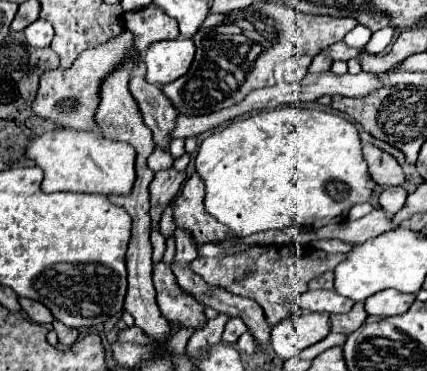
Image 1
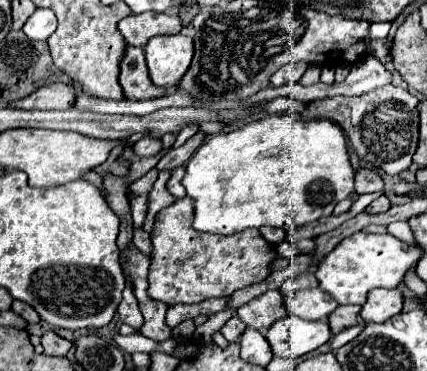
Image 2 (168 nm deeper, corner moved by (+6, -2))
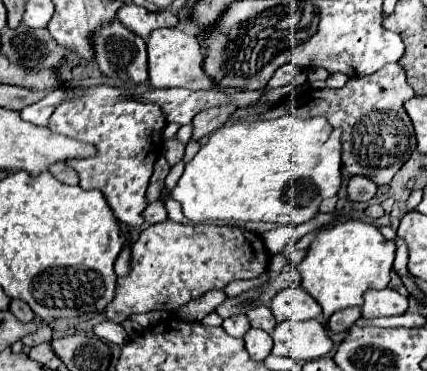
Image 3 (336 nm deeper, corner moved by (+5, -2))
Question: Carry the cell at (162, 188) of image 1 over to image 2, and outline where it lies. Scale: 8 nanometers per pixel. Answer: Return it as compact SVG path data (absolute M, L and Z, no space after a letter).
M197 132L193 138L189 138L181 148L177 148L177 150L171 150L171 152L167 152L159 162L157 162L157 170L159 172L163 172L163 170L167 170L167 172L173 172L175 168L179 168L179 166L183 166L189 158L191 158L191 154L201 146L201 142L203 142L203 134L201 132Z

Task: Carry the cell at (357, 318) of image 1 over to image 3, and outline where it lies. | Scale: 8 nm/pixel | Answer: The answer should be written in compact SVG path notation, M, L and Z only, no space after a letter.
M352 306L352 308L346 308L346 310L338 310L330 316L330 322L328 322L328 328L332 334L336 332L346 332L350 324L354 324L356 320L360 318L360 306Z

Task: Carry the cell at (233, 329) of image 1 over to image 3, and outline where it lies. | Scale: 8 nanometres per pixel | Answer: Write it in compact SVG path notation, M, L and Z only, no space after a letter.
M240 314L240 316L230 316L230 318L224 320L222 328L224 328L230 336L234 336L234 338L242 338L242 336L250 330L250 320L248 320L248 316L244 316L244 314Z

